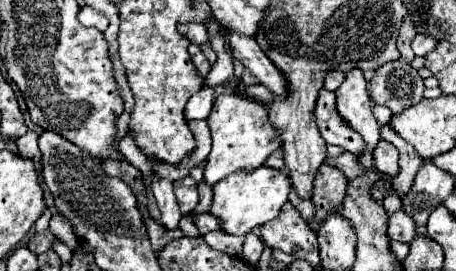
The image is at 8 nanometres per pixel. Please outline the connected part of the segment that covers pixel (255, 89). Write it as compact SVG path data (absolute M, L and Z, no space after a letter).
M261 84L247 88L247 90L245 90L245 94L247 94L249 98L255 98L255 100L263 102L263 104L269 104L269 102L273 100L273 94L271 94L271 92L269 92L265 86L261 86Z

